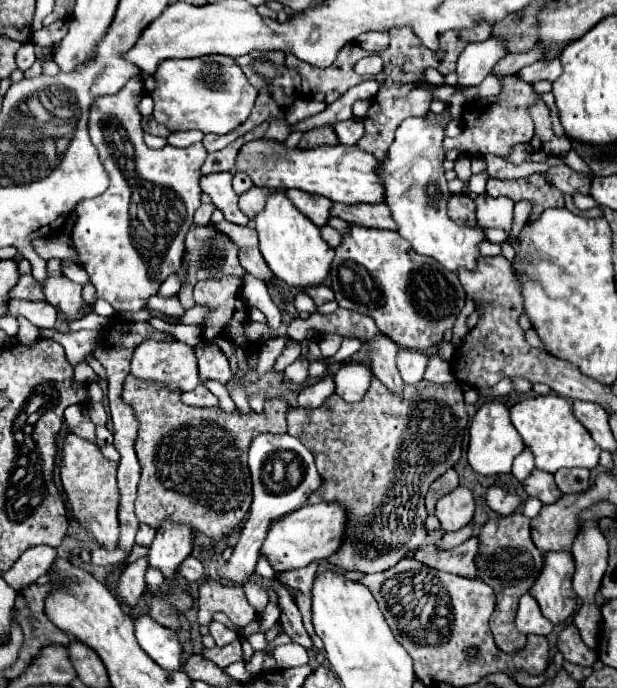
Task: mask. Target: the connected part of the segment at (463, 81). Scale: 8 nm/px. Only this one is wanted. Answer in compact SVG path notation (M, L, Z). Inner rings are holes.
M504 38L470 42L458 58L458 86L478 86L506 54Z

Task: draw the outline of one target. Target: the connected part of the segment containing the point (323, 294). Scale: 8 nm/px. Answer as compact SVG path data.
M310 286L308 290L304 290L314 302L316 302L316 306L322 306L322 304L326 304L326 302L330 302L330 300L334 300L334 294L332 294L332 290L328 288L328 286Z

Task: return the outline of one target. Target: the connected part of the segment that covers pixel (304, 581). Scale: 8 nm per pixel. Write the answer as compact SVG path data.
M312 562L312 564L304 566L304 568L300 568L300 570L292 570L292 572L288 572L288 574L276 574L276 578L278 578L284 586L288 586L288 588L294 590L294 600L296 600L298 610L302 612L304 628L308 630L314 646L322 652L322 650L324 650L322 640L316 636L316 632L314 632L314 628L312 628L312 620L310 620L310 618L312 618L312 612L310 612L310 584L312 584L312 580L314 580L316 570L318 570L318 562Z

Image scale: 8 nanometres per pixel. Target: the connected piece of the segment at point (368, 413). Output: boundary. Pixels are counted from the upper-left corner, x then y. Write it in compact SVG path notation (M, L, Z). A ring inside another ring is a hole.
M372 376L368 392L356 404L348 404L340 396L332 394L320 408L288 410L288 434L298 438L314 454L320 478L324 478L320 490L310 494L308 504L338 500L350 510L346 540L342 548L328 558L334 566L342 570L360 570L366 574L382 572L396 566L408 550L418 550L426 544L428 514L424 508L424 496L428 486L458 462L466 424L468 412L458 382L434 384L422 380L418 384L408 384L404 388L404 396L400 398L388 392L384 384Z

